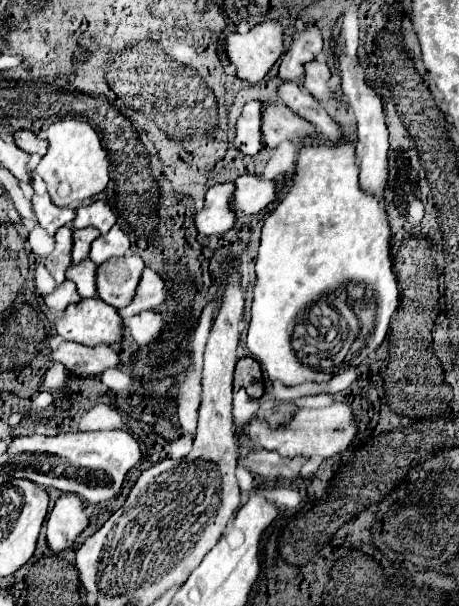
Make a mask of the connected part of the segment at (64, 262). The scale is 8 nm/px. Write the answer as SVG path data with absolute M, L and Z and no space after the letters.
M69 225L61 227L55 233L55 249L47 255L45 267L55 277L57 285L65 281L65 271L71 265L71 249L73 249L73 229Z

